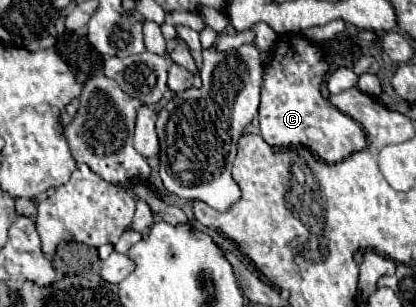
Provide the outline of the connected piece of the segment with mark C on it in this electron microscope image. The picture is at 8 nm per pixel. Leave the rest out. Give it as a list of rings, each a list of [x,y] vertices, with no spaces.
[[[298,33],[280,35],[270,63],[264,67],[264,87],[260,101],[260,133],[272,147],[304,145],[326,163],[336,163],[368,147],[364,129],[350,115],[338,111],[320,93],[320,83],[328,71],[318,47]]]

